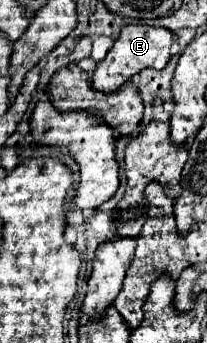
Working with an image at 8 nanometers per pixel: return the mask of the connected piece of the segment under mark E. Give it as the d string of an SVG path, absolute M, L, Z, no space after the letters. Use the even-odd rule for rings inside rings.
M125 25L113 43L111 51L103 61L97 63L97 69L93 73L93 87L97 91L115 91L123 83L127 83L135 73L139 73L145 67L163 69L167 61L171 59L171 43L173 33L165 27L151 27L151 25Z

